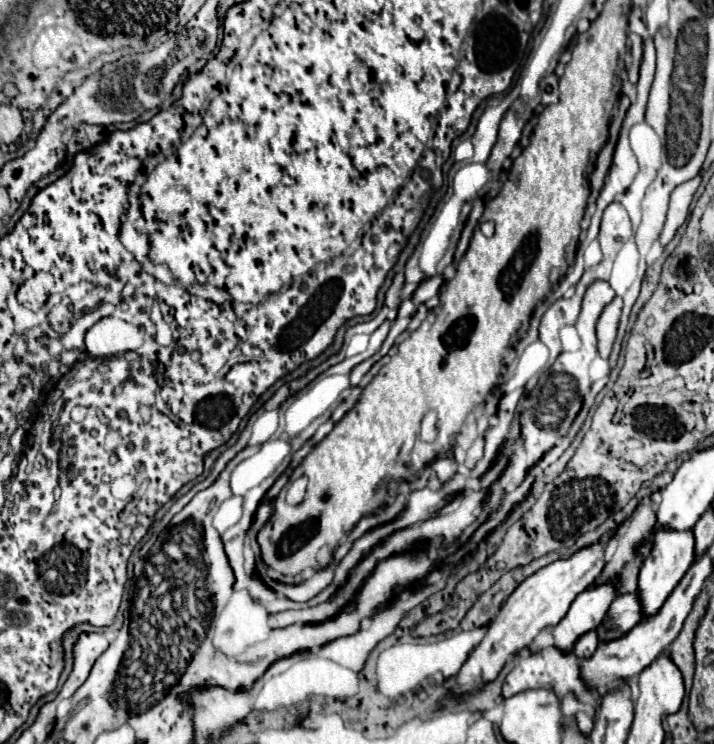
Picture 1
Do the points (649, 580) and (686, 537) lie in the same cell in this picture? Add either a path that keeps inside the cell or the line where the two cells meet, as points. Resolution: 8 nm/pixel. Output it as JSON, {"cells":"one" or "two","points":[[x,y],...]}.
{"cells":"one","points":[[650,572]]}

